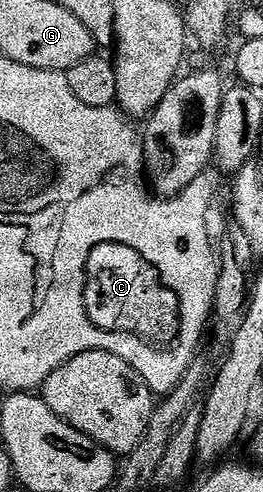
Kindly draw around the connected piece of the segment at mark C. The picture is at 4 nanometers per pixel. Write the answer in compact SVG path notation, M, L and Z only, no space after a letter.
M96 244L96 248L92 248L88 252L88 264L80 267L81 273L86 279L86 288L84 297L87 307L94 308L98 306L98 326L102 330L115 330L121 332L123 328L134 328L142 334L148 334L156 340L164 340L168 335L168 326L165 321L158 319L158 314L165 315L175 303L174 294L165 294L166 290L158 286L152 266L138 254L132 252L128 248L122 246L114 246L112 244Z

